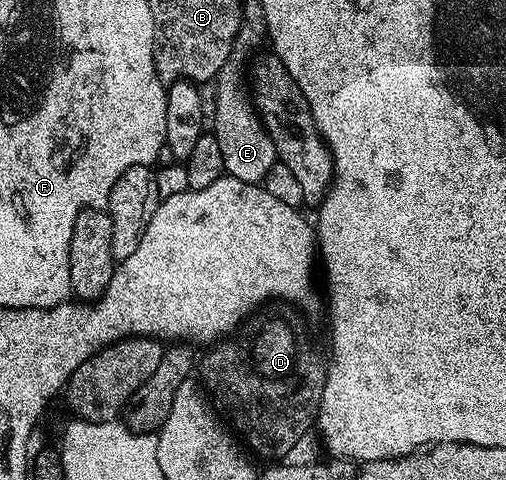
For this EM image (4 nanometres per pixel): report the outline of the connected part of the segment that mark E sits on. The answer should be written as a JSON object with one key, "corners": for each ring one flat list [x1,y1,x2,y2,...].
{"corners":[[228,62,220,70,215,87,215,128,213,134,217,138,217,146,221,146,221,159,225,161,224,173,233,178,241,178,241,182,262,185,269,170,277,162,275,143,265,130,258,112,253,107,249,76,239,64]]}

